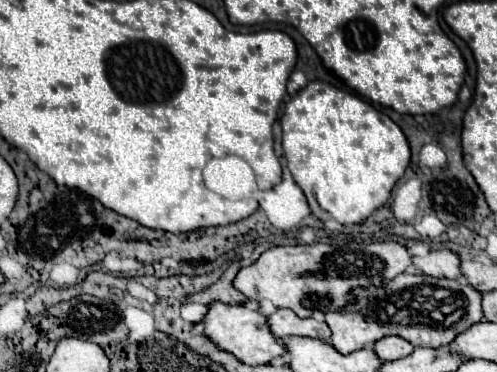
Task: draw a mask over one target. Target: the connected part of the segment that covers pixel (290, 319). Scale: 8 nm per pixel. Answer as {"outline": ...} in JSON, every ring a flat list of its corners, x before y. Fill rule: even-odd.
{"outline":[[279,308,275,314,269,316,271,330,277,338,285,336,309,336,309,338,321,338,329,340,329,326,325,326,323,320,315,318,299,318,289,308]]}

